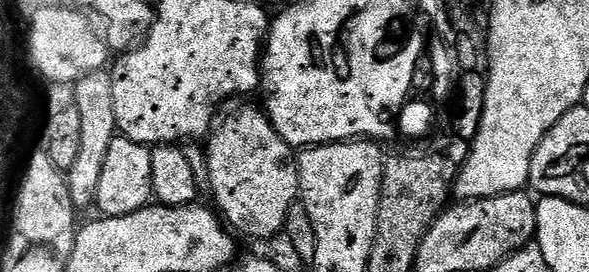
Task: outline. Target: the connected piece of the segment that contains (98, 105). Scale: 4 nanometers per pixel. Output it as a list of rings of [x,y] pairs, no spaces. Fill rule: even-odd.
[[[106,70],[94,71],[74,84],[73,91],[73,105],[81,113],[81,153],[77,153],[77,161],[73,161],[73,169],[66,172],[65,178],[71,200],[76,208],[84,209],[95,202],[101,169],[105,169],[105,153],[109,153],[109,145],[117,138],[111,76]]]

